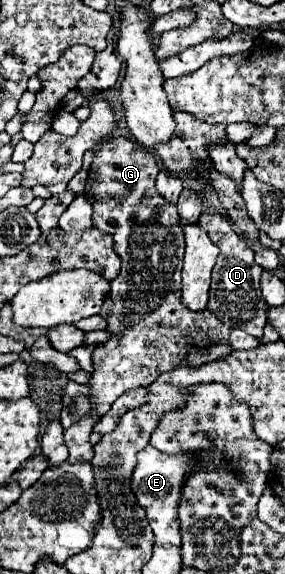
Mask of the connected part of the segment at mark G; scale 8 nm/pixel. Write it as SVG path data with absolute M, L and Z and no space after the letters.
M111 137L95 149L95 157L89 169L89 179L85 185L83 195L93 205L93 227L113 237L113 249L121 257L121 273L111 281L111 301L113 309L107 315L107 331L111 337L97 345L93 351L93 373L89 379L89 403L91 411L65 429L65 445L69 447L69 463L75 461L91 461L93 447L89 443L89 435L95 423L111 409L121 393L151 385L161 373L177 369L177 367L199 367L211 361L225 359L233 349L229 345L229 327L217 321L213 313L207 309L207 323L205 313L191 311L181 303L181 269L183 269L183 229L179 223L179 213L175 205L169 205L155 189L155 177L159 173L159 163L153 151L137 145L137 141L127 137Z

